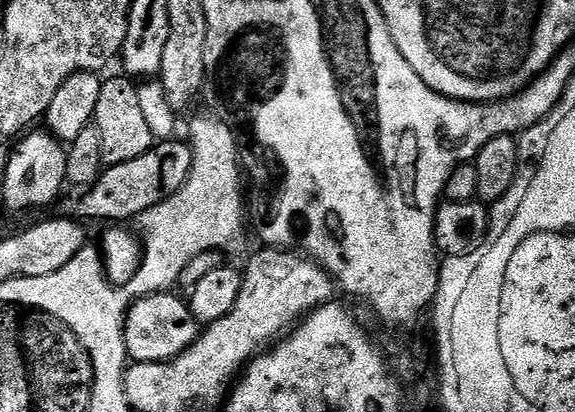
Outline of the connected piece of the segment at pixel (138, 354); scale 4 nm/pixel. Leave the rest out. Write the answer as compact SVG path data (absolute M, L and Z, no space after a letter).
M157 293L137 299L128 308L128 315L124 319L124 344L132 363L165 363L167 359L173 359L174 356L182 354L186 348L191 347L201 330L201 324L197 323L183 298L179 299L176 293Z

